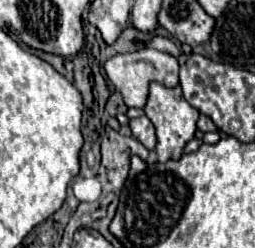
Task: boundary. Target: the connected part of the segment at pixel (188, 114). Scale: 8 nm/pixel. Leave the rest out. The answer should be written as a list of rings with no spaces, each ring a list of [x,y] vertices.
[[[151,83],[151,89],[149,89],[149,99],[147,99],[147,105],[145,105],[145,115],[151,119],[151,123],[155,125],[155,131],[157,131],[157,145],[155,145],[155,151],[159,155],[159,161],[165,163],[169,159],[179,159],[183,155],[183,147],[195,137],[195,131],[197,131],[197,119],[199,119],[199,111],[193,109],[179,87],[175,89],[167,89],[159,83]]]

